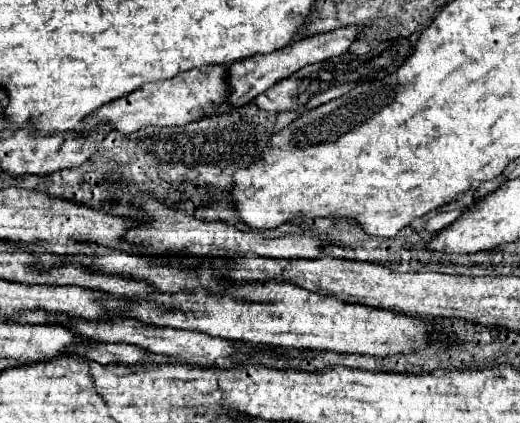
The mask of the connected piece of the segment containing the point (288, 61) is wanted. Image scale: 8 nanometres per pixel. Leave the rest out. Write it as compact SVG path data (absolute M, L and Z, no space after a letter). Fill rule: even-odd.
M340 27L336 31L328 31L328 33L320 33L320 35L312 35L312 37L302 37L296 43L290 43L288 47L282 47L280 51L272 51L268 55L254 55L254 57L248 57L244 61L234 63L228 69L230 87L232 87L232 93L230 93L228 101L236 107L254 101L256 95L260 95L262 91L266 91L272 85L276 85L278 81L290 77L298 69L302 69L310 63L326 61L330 57L338 57L338 55L346 53L350 49L350 45L356 41L356 35L358 35L358 27Z

